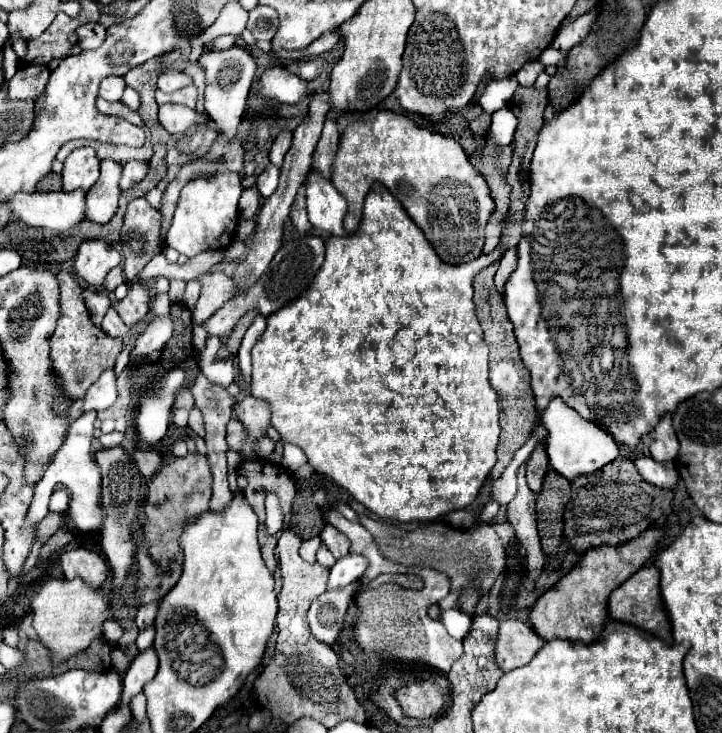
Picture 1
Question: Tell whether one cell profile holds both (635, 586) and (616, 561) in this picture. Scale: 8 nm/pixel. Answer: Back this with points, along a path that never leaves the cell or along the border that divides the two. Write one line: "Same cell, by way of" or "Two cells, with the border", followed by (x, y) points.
Two cells, with the border (609, 620), (608, 603), (612, 591), (615, 591), (622, 583), (630, 579), (636, 571), (639, 571), (650, 562)

